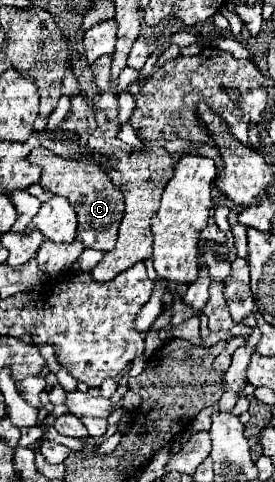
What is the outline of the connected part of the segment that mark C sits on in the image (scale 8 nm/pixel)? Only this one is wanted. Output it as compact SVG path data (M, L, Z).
M42 146L32 150L28 160L42 168L42 178L38 184L44 190L50 190L56 196L64 196L70 200L72 208L78 214L78 240L86 248L110 252L116 246L118 226L124 218L124 198L122 198L122 192L110 182L106 172L98 164L60 158Z

